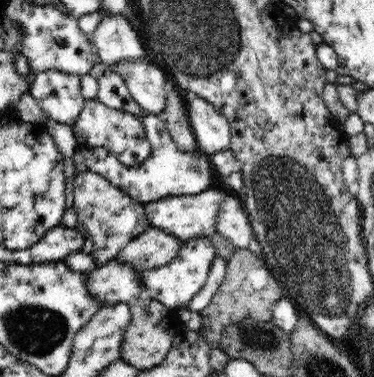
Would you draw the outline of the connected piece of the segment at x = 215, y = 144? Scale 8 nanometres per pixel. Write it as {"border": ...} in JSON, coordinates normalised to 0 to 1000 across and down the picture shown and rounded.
{"border":[[[535,255],[503,271],[500,297],[535,403],[559,414],[615,398],[618,337],[607,310]]]}

